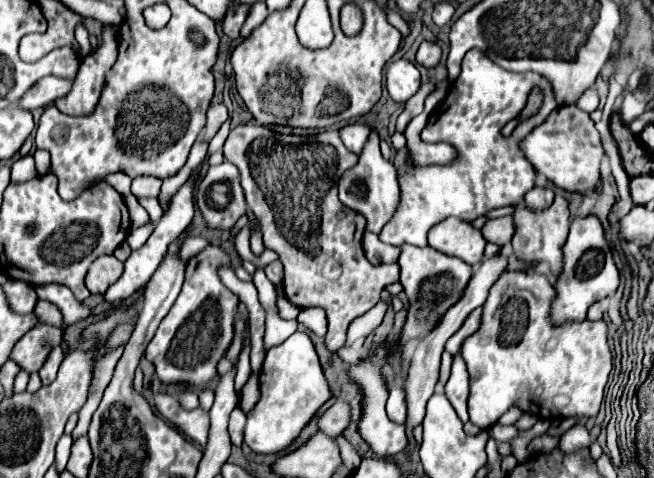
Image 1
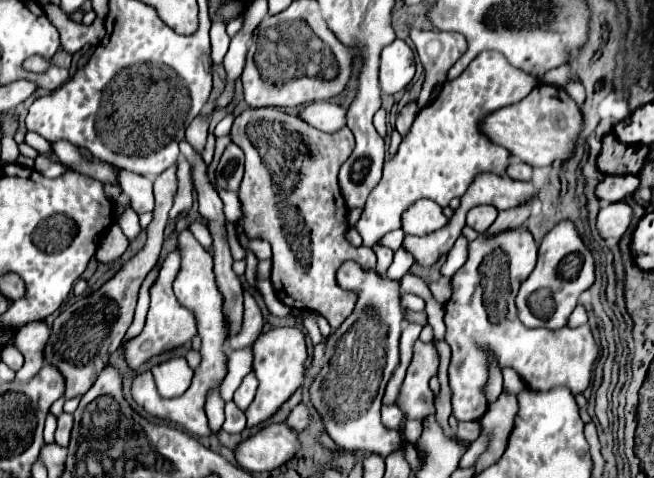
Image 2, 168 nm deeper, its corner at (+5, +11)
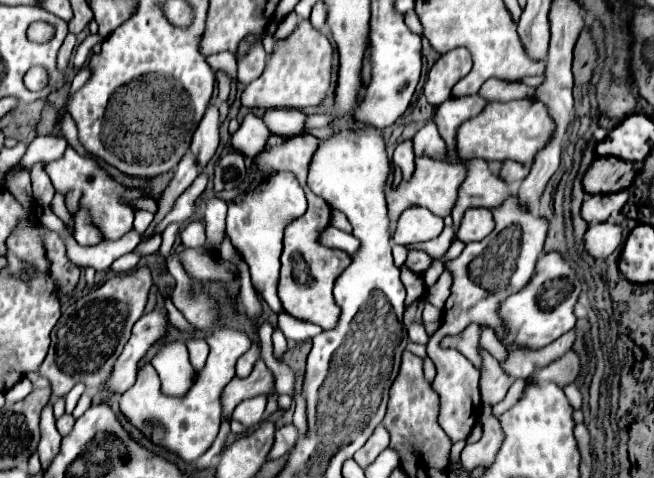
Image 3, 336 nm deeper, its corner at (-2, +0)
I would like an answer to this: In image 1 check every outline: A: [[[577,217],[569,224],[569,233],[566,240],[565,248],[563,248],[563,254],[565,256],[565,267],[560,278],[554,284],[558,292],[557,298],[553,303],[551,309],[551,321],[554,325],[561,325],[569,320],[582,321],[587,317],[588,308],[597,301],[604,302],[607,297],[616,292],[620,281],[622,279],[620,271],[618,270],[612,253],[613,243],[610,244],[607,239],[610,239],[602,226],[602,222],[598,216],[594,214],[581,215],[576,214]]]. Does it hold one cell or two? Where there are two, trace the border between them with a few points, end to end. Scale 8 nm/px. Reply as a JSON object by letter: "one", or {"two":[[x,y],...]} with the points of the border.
{"A":"one"}

